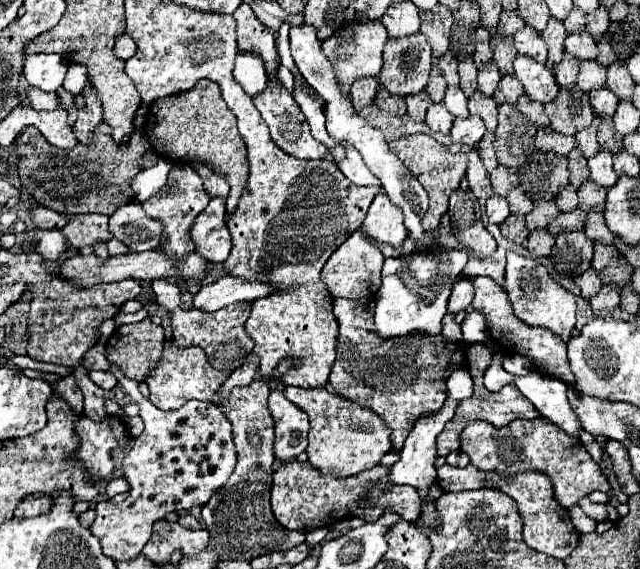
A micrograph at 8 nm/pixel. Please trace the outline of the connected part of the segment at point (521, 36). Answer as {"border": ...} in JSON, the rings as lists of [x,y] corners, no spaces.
{"border":[[[524,26],[514,34],[514,46],[518,50],[518,54],[526,54],[532,56],[538,62],[546,62],[546,42],[542,40],[542,36],[538,32],[534,32],[534,28]]]}

